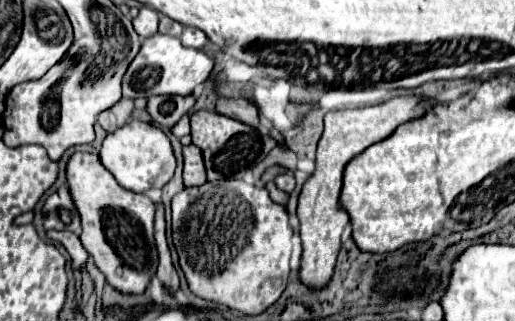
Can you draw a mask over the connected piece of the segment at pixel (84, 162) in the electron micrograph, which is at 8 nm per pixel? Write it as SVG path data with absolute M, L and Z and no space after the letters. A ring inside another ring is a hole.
M74 152L66 166L66 182L70 196L82 220L82 246L104 272L106 282L120 292L142 294L156 272L154 246L154 204L146 194L122 188L102 166L96 154Z

